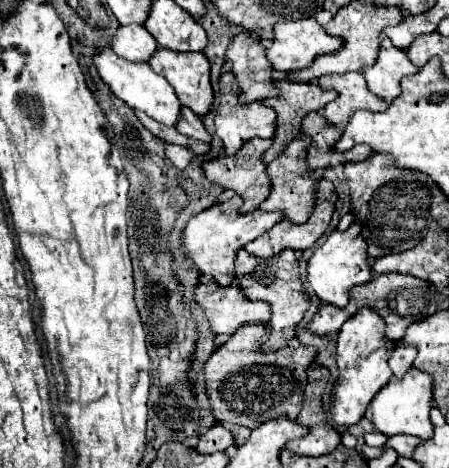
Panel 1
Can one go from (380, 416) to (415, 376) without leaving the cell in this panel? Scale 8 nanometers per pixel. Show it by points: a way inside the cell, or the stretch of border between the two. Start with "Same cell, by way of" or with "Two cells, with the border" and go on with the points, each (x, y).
Same cell, by way of (414, 387)

